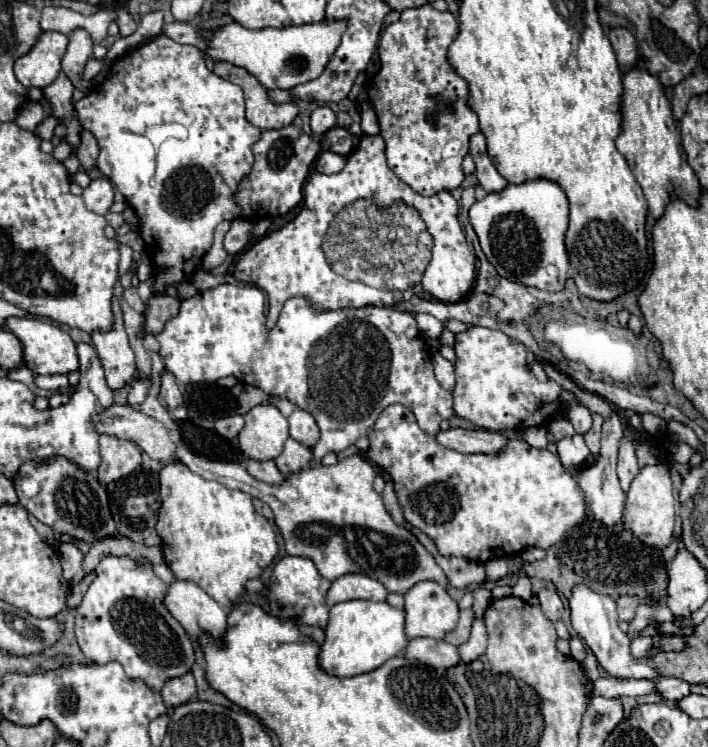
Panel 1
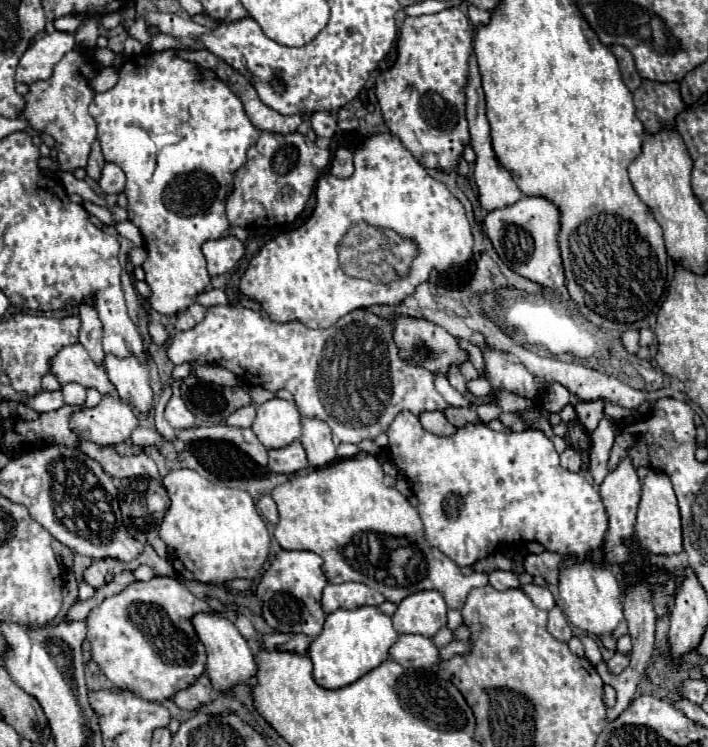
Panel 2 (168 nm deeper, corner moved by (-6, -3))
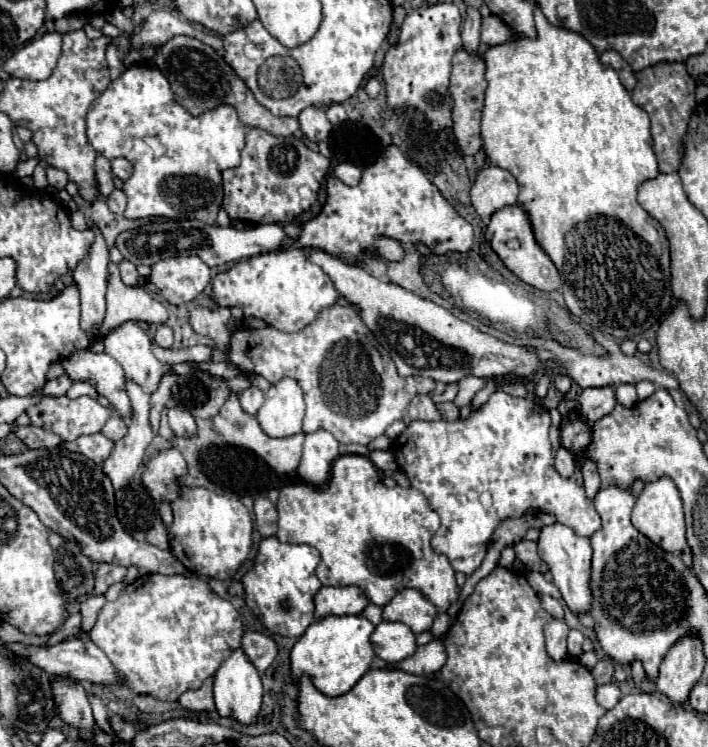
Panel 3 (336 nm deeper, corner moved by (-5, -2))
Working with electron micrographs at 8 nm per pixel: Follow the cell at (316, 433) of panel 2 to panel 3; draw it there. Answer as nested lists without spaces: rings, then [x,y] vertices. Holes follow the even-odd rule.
[[[326,429],[306,433],[302,463],[298,475],[308,483],[324,483],[328,479],[328,467],[340,455],[340,443]]]

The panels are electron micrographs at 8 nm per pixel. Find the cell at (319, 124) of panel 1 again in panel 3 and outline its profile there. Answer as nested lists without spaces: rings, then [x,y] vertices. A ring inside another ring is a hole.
[[[308,107],[300,113],[298,117],[300,121],[300,129],[302,133],[310,139],[310,141],[322,141],[330,135],[332,131],[332,123],[328,121],[324,109],[320,107]]]

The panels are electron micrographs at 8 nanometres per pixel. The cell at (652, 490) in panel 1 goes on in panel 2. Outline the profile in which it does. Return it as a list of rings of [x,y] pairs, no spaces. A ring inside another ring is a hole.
[[[649,470],[649,474],[643,480],[643,494],[637,508],[637,522],[635,522],[635,536],[639,544],[651,552],[651,554],[679,554],[683,550],[683,538],[681,538],[681,516],[677,498],[671,486],[671,480],[665,472]]]

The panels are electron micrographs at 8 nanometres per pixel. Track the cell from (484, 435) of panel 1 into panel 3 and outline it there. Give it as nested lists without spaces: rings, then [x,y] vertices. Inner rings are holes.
[[[416,395],[416,399],[412,399],[412,403],[404,415],[404,423],[408,423],[408,421],[440,421],[440,419],[442,419],[440,411],[436,409],[430,395]]]

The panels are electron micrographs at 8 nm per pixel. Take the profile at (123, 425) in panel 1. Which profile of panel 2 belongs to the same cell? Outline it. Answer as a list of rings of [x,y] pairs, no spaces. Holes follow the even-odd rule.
[[[103,396],[93,408],[73,412],[69,428],[77,436],[95,444],[119,444],[129,440],[129,434],[137,426],[137,414],[117,396]]]

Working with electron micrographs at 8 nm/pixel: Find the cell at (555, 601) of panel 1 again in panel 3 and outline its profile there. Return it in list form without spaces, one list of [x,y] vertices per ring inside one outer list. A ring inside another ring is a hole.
[[[550,619],[544,625],[544,637],[546,637],[546,651],[552,659],[562,661],[566,659],[566,635],[568,635],[568,625],[564,619]]]

